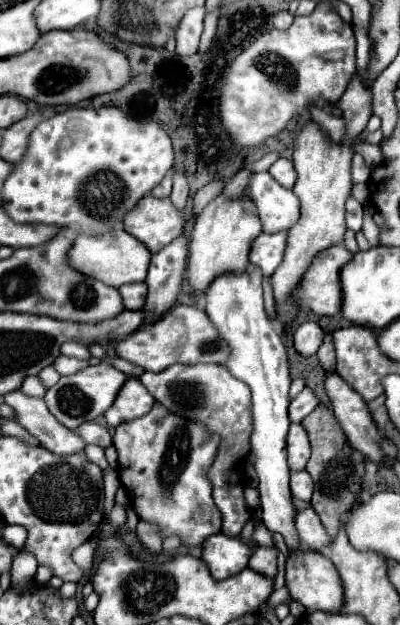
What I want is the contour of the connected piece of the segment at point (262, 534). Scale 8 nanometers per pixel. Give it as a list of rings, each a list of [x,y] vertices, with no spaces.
[[[259,505],[258,508],[254,511],[254,519],[256,521],[256,528],[254,530],[253,539],[258,545],[263,545],[266,547],[276,547],[273,541],[273,533],[269,531],[263,521],[262,521],[262,509]]]

